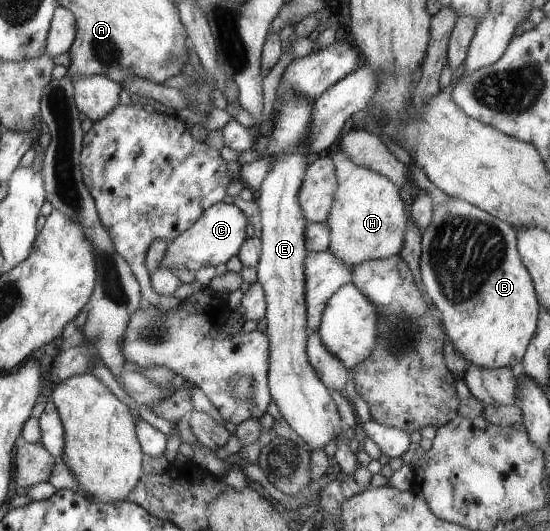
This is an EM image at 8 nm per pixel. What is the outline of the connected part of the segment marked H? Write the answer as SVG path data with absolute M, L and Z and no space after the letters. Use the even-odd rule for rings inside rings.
M333 149L330 153L338 177L334 206L329 220L329 252L341 260L353 273L357 266L370 260L383 260L402 252L407 229L407 211L403 206L400 187L386 175L357 166L347 154Z

